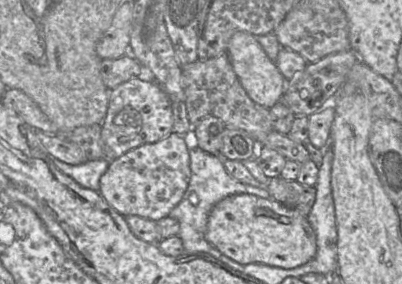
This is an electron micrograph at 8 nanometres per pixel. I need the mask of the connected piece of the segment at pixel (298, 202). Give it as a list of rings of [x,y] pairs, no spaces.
[[[275,177],[267,184],[266,190],[272,199],[298,211],[307,217],[316,199],[315,186],[307,186],[294,181]]]

